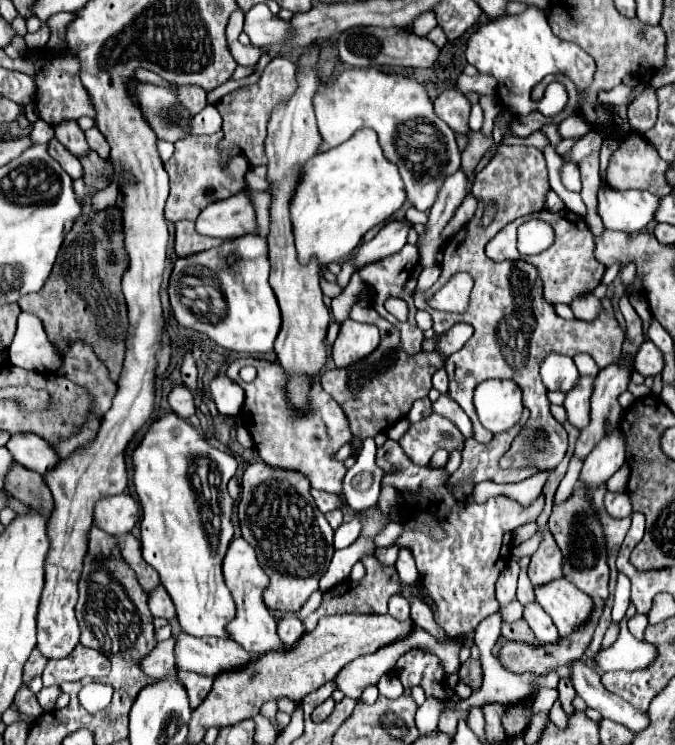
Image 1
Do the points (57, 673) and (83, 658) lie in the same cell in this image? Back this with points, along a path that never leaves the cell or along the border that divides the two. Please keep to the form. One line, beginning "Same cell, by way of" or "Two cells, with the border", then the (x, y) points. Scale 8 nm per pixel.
Same cell, by way of (77, 676)

